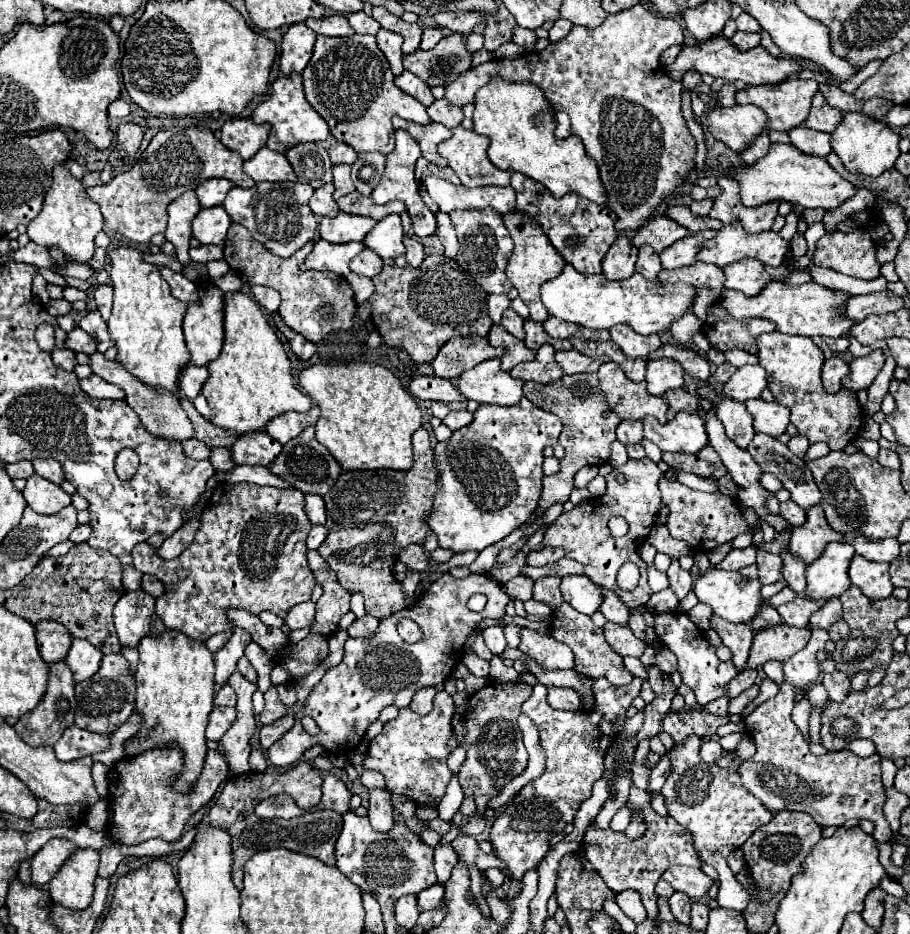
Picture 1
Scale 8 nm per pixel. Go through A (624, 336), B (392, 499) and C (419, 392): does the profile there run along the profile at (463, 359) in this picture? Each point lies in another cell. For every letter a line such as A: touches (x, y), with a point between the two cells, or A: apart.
A: apart
B: apart
C: touches (444, 377)

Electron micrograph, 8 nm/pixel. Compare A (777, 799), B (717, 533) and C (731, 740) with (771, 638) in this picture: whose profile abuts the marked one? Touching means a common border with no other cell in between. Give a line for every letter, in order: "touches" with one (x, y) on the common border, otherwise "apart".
A: touches (802, 648)
B: apart
C: apart

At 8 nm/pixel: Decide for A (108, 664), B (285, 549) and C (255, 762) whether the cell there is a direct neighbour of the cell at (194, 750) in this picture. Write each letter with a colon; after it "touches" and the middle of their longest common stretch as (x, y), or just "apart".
A: touches (135, 691)
B: touches (186, 635)
C: apart

